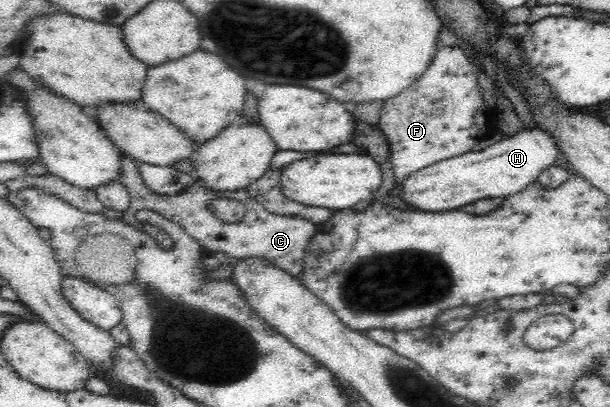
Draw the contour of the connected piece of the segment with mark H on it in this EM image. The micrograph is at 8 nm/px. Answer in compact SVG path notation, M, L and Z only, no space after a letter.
M538 126L531 129L525 128L512 136L503 136L500 141L482 150L464 152L464 154L440 160L440 162L412 172L400 188L400 197L409 206L414 206L416 210L424 212L450 211L483 198L498 196L502 199L505 196L516 194L516 192L522 192L528 184L538 180L538 176L542 174L542 171L546 170L548 166L552 166L560 155L560 147L556 145L556 141L552 139L552 135L548 131L544 131Z

